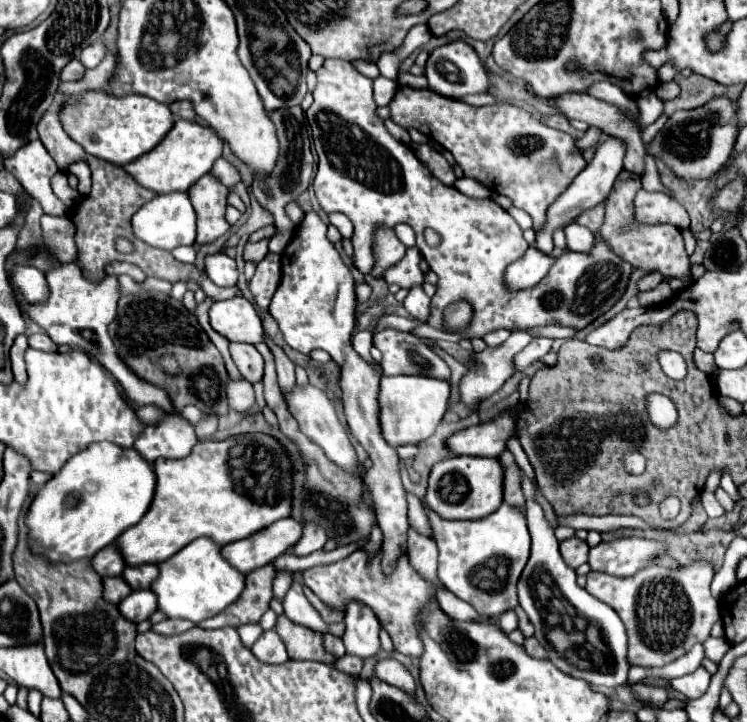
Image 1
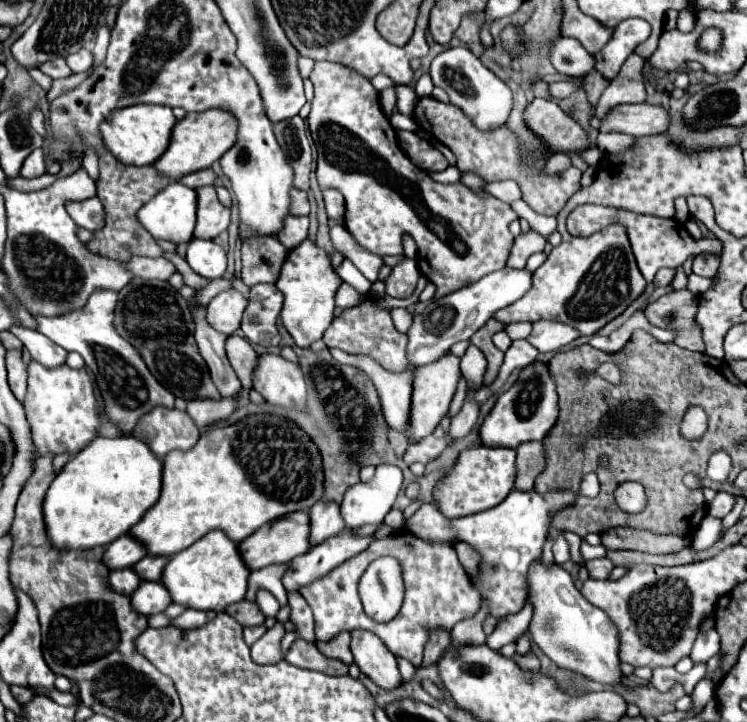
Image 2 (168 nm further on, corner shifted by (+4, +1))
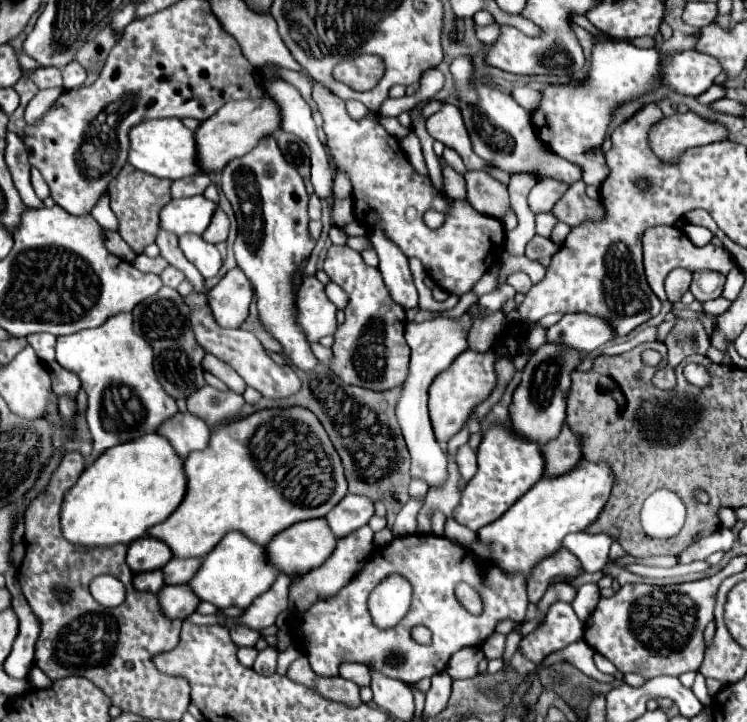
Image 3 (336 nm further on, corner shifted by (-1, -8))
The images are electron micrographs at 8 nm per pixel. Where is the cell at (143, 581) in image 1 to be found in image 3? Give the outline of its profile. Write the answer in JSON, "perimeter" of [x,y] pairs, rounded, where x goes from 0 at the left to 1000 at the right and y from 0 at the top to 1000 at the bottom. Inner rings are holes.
{"perimeter":[[[228,774],[220,785],[220,807],[222,810],[244,810],[265,791],[268,774]]]}

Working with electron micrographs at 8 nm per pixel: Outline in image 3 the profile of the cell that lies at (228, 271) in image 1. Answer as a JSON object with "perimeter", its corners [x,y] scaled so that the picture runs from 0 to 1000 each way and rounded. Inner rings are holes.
{"perimeter":[[[241,328],[241,345],[246,348],[249,359],[260,364],[260,370],[270,378],[273,386],[289,384],[297,370],[297,356],[289,339],[276,337],[270,328]]]}

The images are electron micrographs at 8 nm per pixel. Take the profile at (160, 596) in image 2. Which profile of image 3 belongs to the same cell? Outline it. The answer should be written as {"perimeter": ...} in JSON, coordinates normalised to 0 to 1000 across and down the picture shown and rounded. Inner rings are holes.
{"perimeter":[[[220,810],[209,827],[217,849],[230,857],[249,857],[268,835],[249,810]]]}

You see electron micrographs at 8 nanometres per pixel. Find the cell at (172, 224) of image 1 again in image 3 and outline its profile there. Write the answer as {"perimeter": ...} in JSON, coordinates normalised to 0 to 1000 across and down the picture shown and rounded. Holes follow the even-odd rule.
{"perimeter":[[[260,270],[254,276],[230,276],[214,292],[214,314],[236,328],[260,323],[270,325],[281,309],[289,284],[273,270]]]}

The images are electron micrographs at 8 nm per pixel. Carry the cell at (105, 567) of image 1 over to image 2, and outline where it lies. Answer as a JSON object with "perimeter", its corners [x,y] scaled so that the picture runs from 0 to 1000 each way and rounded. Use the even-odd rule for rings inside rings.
{"perimeter":[[[165,740],[162,745],[157,745],[154,751],[149,751],[141,762],[141,781],[149,789],[159,789],[159,787],[170,787],[183,781],[183,776],[189,776],[197,767],[194,756],[175,740]]]}

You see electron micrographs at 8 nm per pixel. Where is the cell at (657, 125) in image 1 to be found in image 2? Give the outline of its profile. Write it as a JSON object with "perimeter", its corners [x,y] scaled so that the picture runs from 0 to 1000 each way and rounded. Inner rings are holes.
{"perimeter":[[[802,183],[799,188],[799,205],[805,211],[834,211],[837,205],[842,205],[847,199],[847,188],[839,186],[810,186],[810,183]]]}

